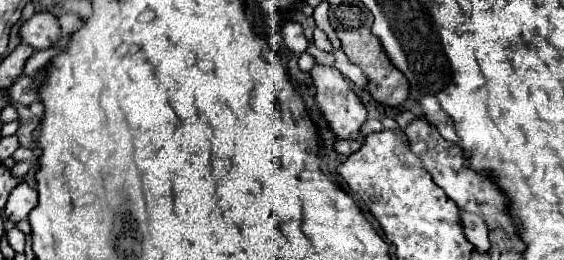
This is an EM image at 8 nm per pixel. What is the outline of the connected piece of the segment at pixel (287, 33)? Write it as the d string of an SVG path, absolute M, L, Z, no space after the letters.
M286 23L286 25L282 27L280 35L282 35L284 45L286 45L294 55L300 55L300 53L306 51L308 41L306 41L304 31L302 31L302 27L300 27L298 23Z

